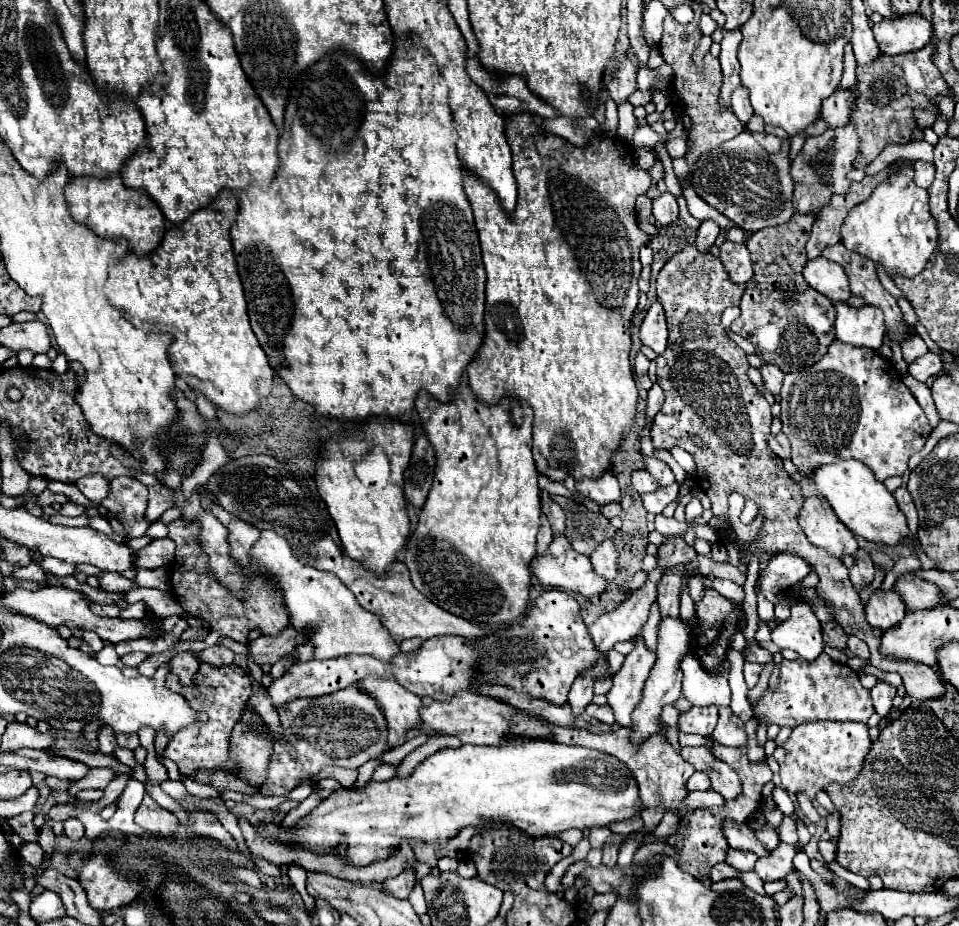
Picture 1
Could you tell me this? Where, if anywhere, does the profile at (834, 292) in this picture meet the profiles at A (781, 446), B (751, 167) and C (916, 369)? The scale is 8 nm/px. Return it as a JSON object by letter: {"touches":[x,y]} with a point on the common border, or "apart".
{"A":"apart","B":"apart","C":"apart"}

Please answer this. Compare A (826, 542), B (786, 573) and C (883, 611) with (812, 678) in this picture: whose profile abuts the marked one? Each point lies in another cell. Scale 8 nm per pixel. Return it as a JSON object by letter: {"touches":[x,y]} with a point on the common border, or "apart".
{"A":"apart","B":"apart","C":"apart"}

